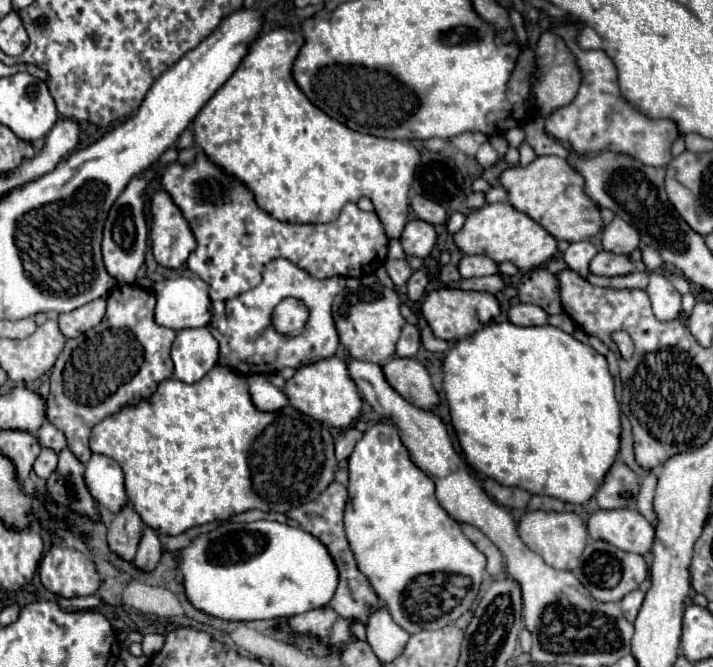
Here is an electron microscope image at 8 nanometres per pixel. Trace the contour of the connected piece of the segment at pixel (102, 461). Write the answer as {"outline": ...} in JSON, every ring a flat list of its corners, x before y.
{"outline":[[91,455,85,465,85,483,93,499,109,513,117,515,127,505,123,471,111,457]]}

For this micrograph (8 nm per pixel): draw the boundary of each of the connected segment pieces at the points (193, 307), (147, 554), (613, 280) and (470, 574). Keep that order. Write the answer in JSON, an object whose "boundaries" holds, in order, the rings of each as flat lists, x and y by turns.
{"boundaries":[[[189,277,163,279,159,283,153,283,151,289,157,297,157,307,155,307,157,325,169,327,173,331,187,327,207,327,211,319,211,299,209,299,209,285,203,279,189,279]],[[145,529,133,565,145,573,151,573,157,567,159,559,161,559,161,541,153,529]],[[635,271,625,277,599,277,589,273,587,281,597,287,607,287,607,289,647,289,647,273,645,271]],[[377,423,365,431,349,457,349,507,345,509,345,531,351,543,359,571,369,579,377,597,389,609,393,621,407,633,425,629,441,629,455,623,477,599,485,573,485,555,463,535,461,525,453,521,435,499,433,481,413,465,407,449,401,445,399,431,391,423]]]}

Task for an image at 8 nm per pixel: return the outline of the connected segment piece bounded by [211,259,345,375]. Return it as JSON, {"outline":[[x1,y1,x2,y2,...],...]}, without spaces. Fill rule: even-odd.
{"outline":[[275,259,271,263,265,265,263,269,263,281,261,285,229,299,225,303,225,319,219,321,219,319,213,319,211,323,211,329,215,329,217,333,213,333,219,341,219,363,221,367,231,367,243,375,253,375,253,373,265,373,269,367,269,371,277,371,275,367,277,365,265,365,265,359,279,359,279,367,293,367,293,369,299,369,303,365,311,365,311,363,317,363,321,359,327,359,327,357,333,357,337,347,339,347,339,335,337,335,337,329,335,329,335,323,333,323,333,315,331,315,331,303,333,303,333,297,345,289,345,279,343,277,331,277,331,279,315,279,311,275,307,275,303,269,299,269,297,265,293,265,291,261,287,259],[285,297,295,297,299,301,303,301,303,305,307,307,309,311,309,319,305,323,305,329,301,335,283,335,279,331,275,331,273,323,271,323,271,315,273,315,273,309,285,299]]}

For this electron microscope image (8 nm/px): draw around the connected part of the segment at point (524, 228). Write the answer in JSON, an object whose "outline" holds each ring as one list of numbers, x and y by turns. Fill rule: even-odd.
{"outline":[[487,203,481,209,471,211,461,231,453,235,453,241,467,255,487,255,497,265,503,261,511,261,523,273,541,267,557,253,555,237,547,233,541,225,537,225,529,215,517,211,509,203]]}

